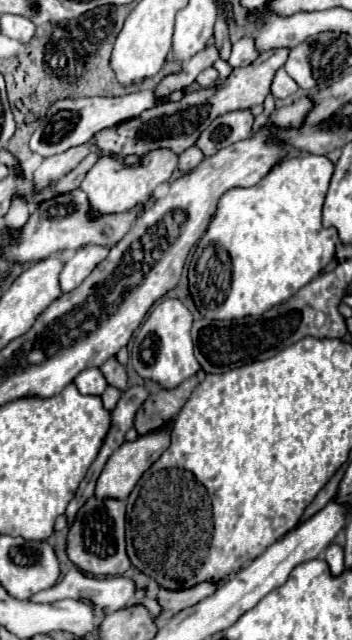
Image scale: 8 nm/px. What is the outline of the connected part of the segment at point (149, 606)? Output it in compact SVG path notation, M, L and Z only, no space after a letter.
M140 589L137 592L140 592L140 599L137 599L136 604L139 604L139 602L141 602L141 600L143 599L143 606L148 610L148 612L152 616L157 617L161 613L160 605L157 604L156 601L146 596L146 593L147 593L146 589Z

